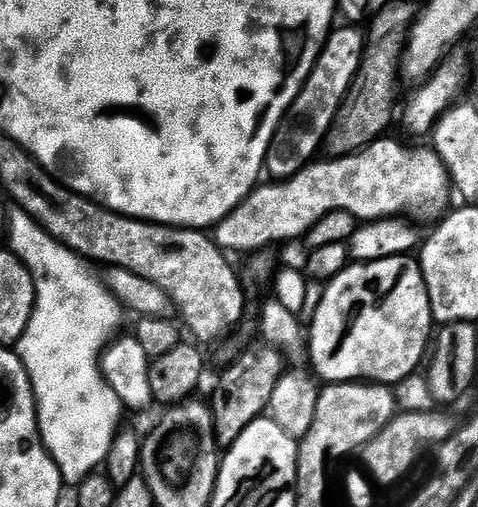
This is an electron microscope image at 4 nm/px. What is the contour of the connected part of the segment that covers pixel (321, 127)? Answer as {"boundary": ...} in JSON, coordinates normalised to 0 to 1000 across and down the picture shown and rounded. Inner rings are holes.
{"boundary":[[[705,49],[686,69],[649,150],[638,158],[619,195],[607,205],[594,235],[586,241],[586,250],[577,256],[577,266],[569,272],[552,318],[563,353],[611,351],[626,335],[646,325],[663,310],[661,294],[665,298],[672,294],[695,241],[711,221],[711,207],[720,203],[720,193],[728,187],[736,160],[745,154],[745,142],[762,116],[766,89],[764,61],[751,49],[718,49]]]}

